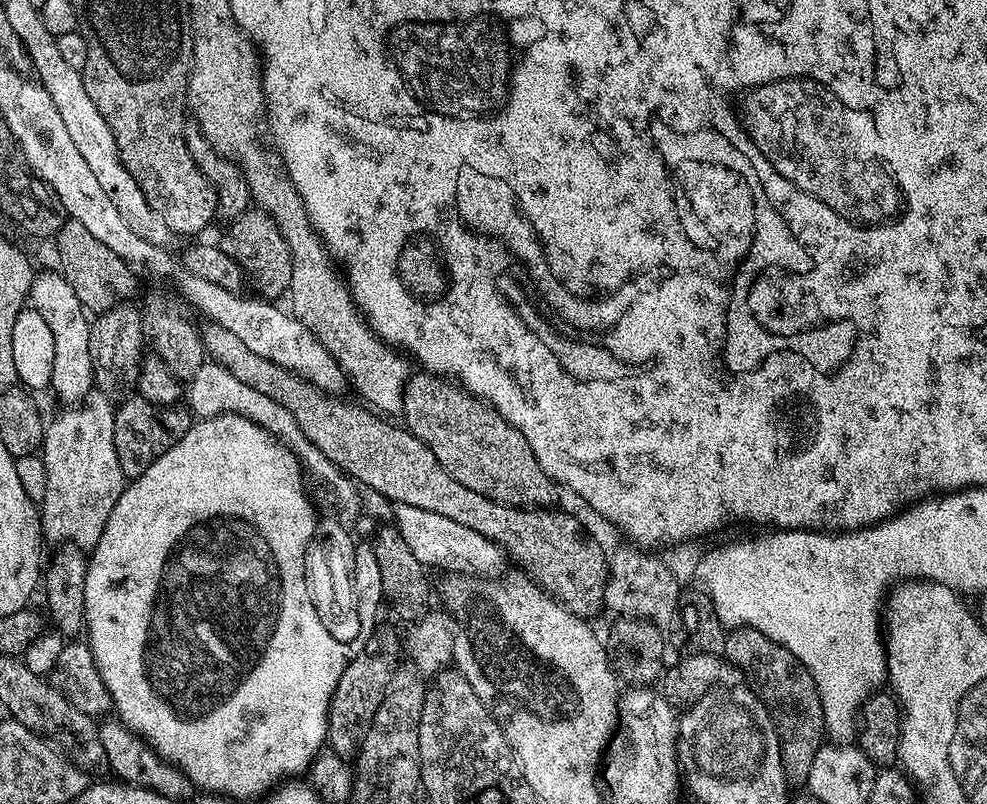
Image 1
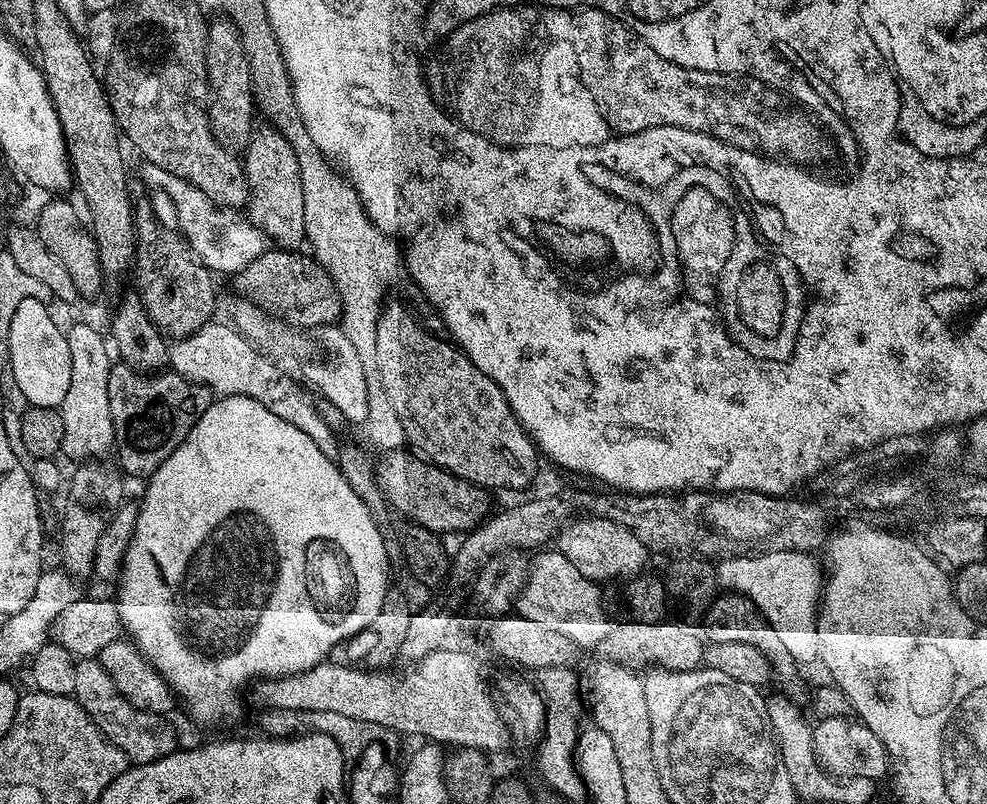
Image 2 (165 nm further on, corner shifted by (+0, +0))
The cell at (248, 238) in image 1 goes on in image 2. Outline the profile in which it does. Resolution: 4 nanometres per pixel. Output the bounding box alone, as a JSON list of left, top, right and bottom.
[242,126,305,250]

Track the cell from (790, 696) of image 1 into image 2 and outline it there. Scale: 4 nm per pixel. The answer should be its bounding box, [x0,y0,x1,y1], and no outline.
[704,592,802,700]

